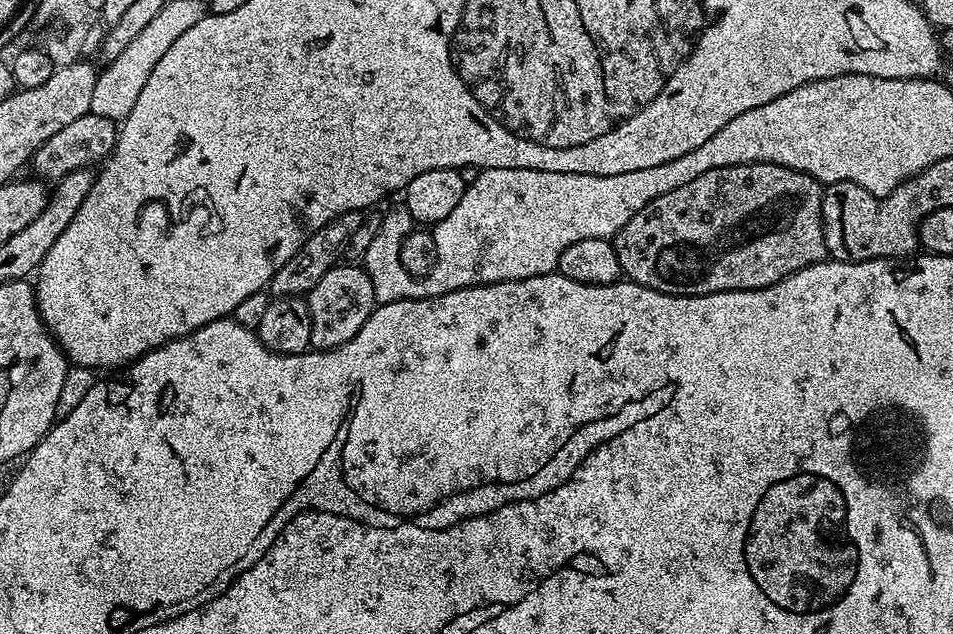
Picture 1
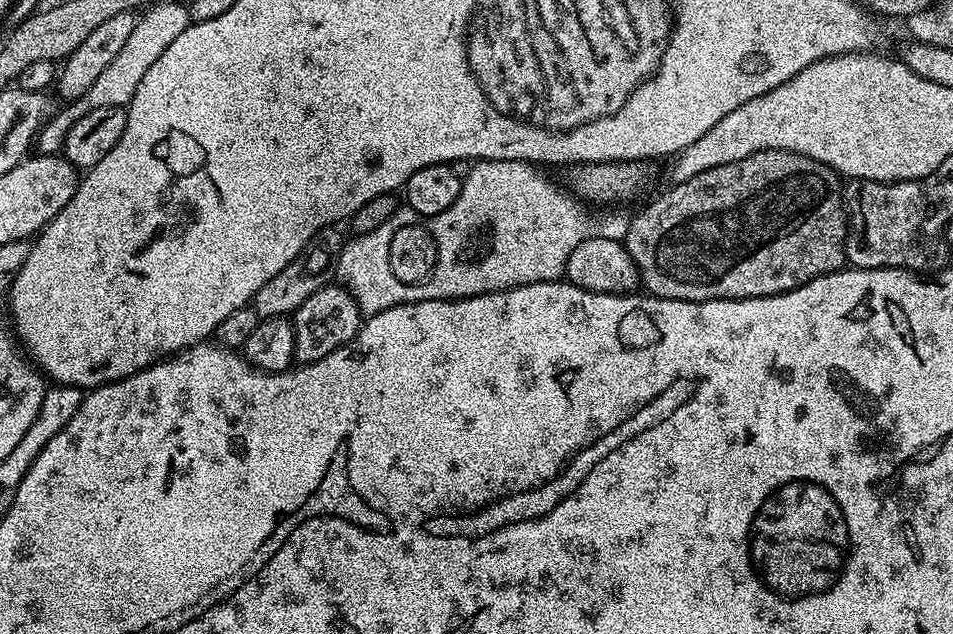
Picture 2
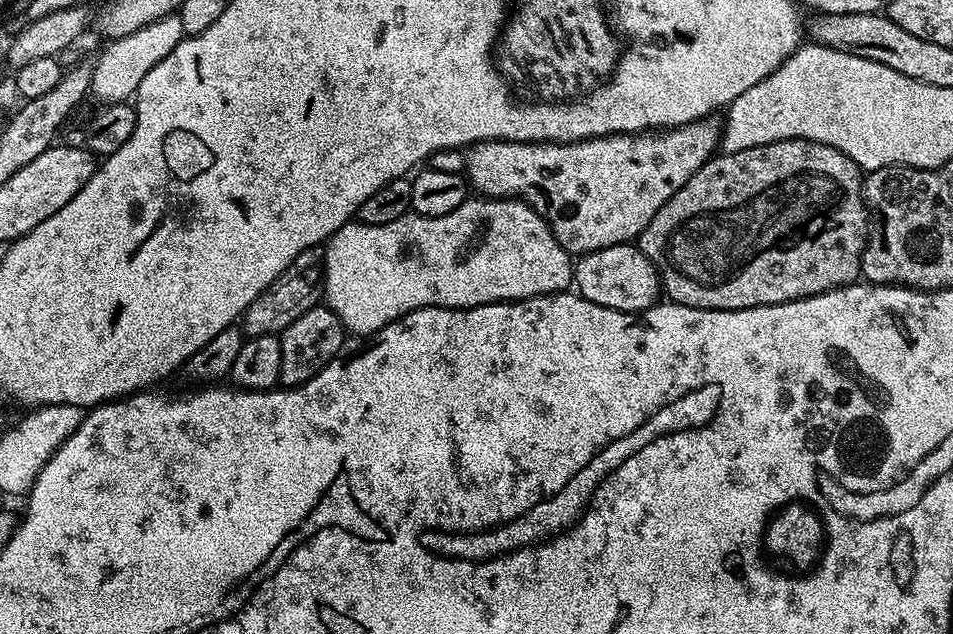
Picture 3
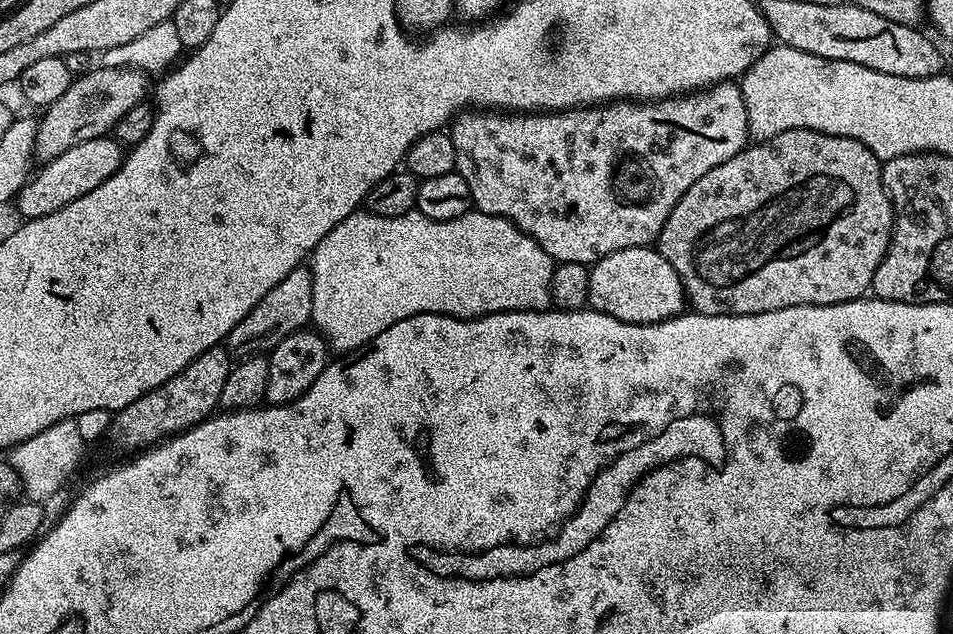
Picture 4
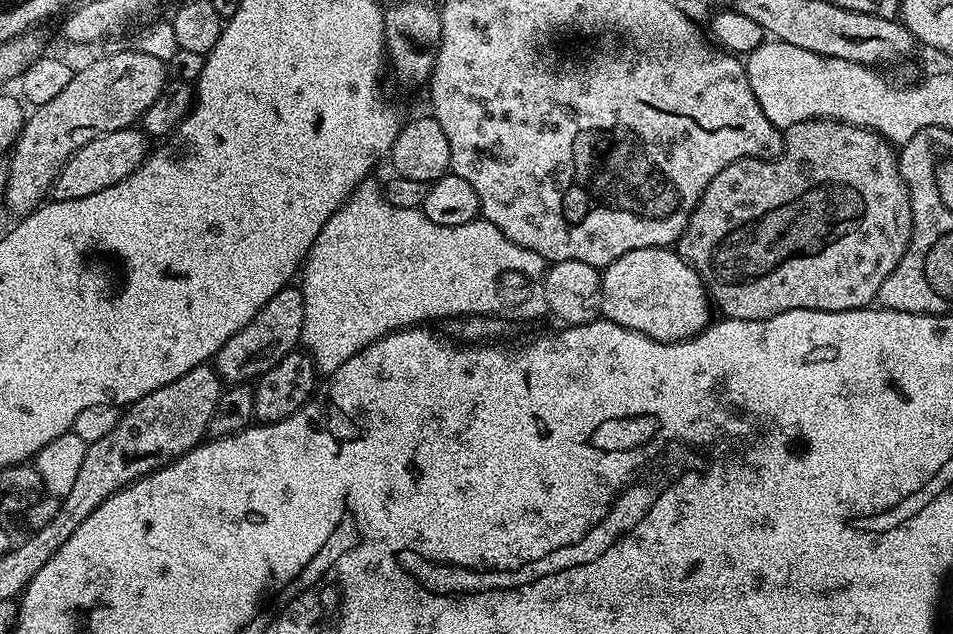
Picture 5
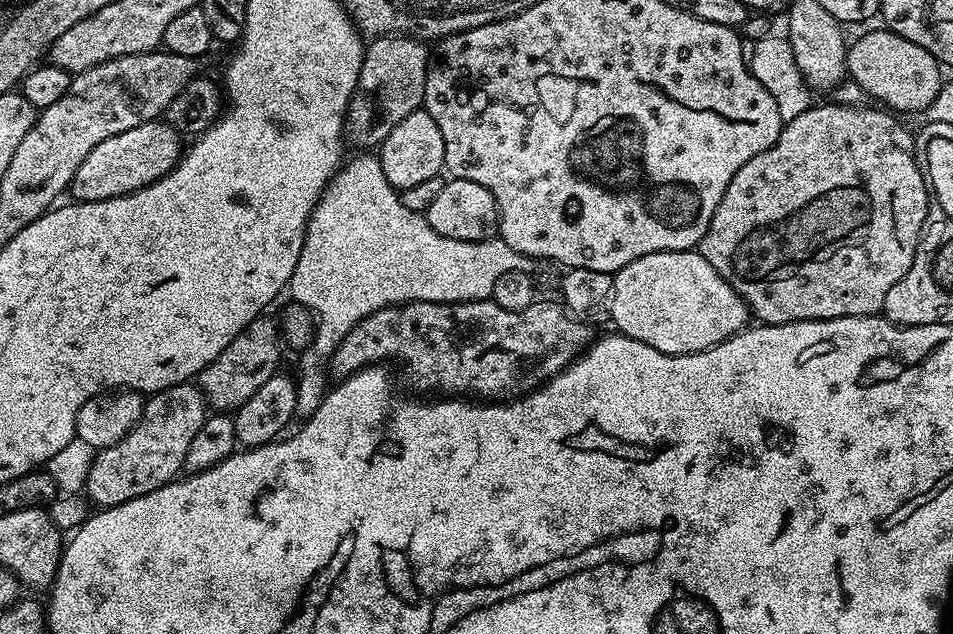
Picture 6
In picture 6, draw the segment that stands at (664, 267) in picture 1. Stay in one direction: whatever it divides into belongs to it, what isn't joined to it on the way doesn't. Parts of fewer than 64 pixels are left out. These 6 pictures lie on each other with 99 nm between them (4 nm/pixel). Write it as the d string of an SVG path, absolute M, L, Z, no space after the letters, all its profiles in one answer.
M813 103L805 112L798 114L798 118L787 121L781 127L778 142L774 142L770 150L750 158L750 162L746 162L746 166L742 166L742 170L730 178L730 186L726 186L726 194L722 194L722 202L718 202L714 218L710 218L710 226L700 240L698 251L743 298L749 313L755 319L757 316L760 324L789 324L803 320L833 320L883 313L886 294L890 294L894 282L898 282L898 278L910 270L916 248L928 223L928 181L924 179L924 172L916 160L916 137L911 131L908 133L907 126L900 121L903 119L897 118L883 107L872 107L876 108L859 108L856 104Z

